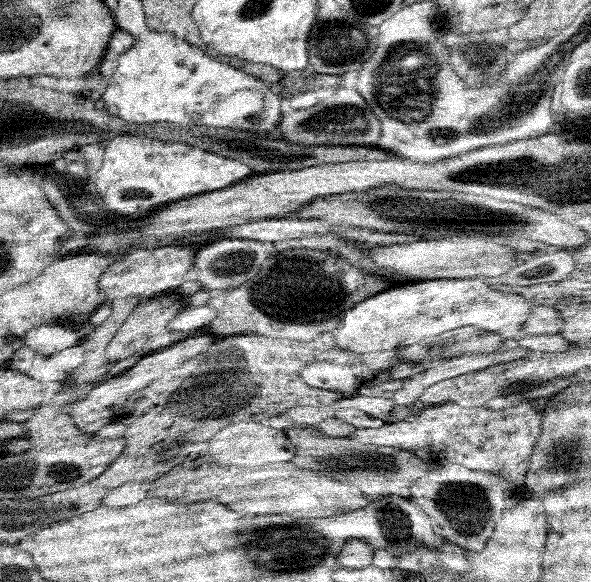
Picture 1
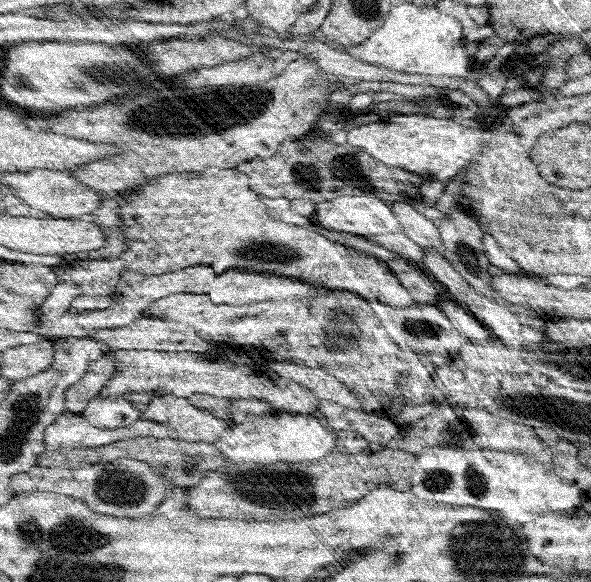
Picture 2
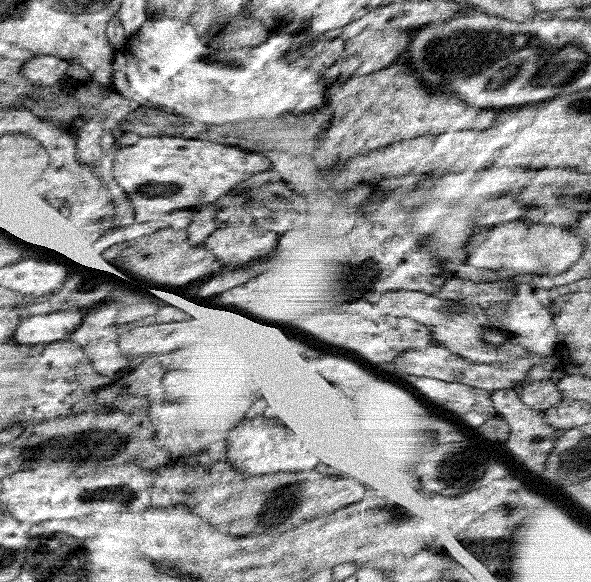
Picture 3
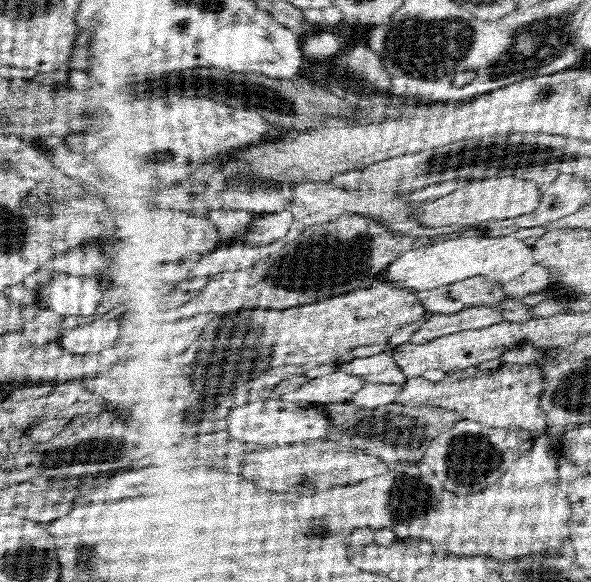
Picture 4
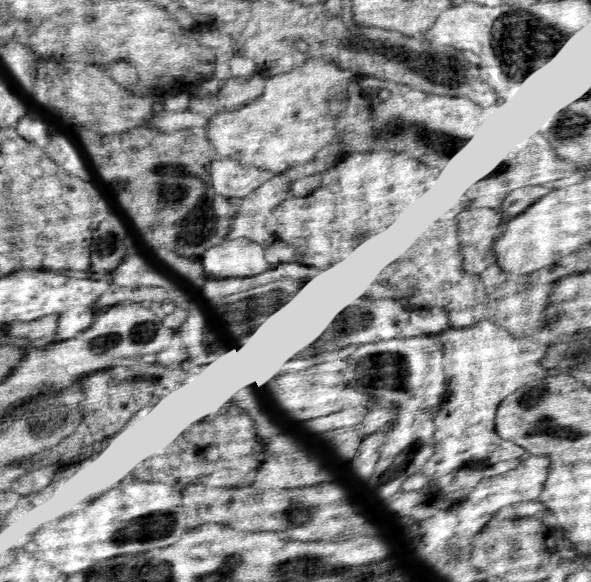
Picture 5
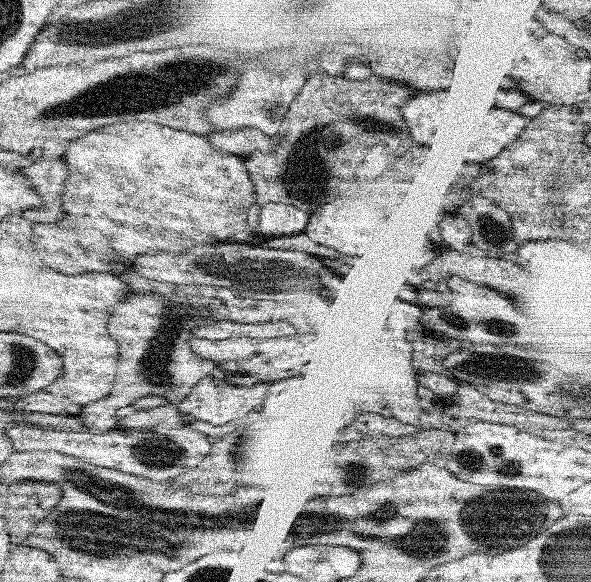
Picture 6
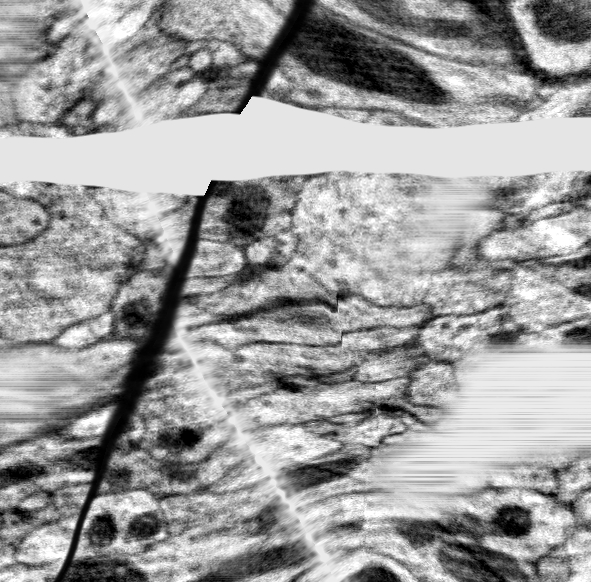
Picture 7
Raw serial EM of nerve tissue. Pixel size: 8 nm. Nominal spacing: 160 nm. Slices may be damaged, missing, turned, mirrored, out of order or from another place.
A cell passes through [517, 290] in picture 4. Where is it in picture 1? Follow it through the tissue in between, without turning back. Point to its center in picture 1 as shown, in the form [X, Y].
[546, 321]

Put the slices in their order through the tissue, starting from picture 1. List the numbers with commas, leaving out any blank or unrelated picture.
1, 4, 3, 2, 7, 6, 5

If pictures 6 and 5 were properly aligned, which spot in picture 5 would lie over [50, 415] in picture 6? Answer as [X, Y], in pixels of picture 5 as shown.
[505, 464]

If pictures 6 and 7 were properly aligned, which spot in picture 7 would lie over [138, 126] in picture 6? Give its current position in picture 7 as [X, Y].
[396, 115]

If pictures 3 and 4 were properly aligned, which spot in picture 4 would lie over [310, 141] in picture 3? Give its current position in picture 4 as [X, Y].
[286, 105]

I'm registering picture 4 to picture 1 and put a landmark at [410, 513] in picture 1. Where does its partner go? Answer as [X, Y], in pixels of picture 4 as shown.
[418, 476]

